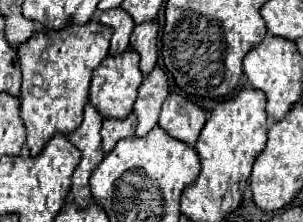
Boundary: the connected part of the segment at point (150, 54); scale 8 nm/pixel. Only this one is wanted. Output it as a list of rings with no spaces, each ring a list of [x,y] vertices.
[[[145,22],[139,24],[129,40],[129,48],[135,50],[141,58],[139,68],[143,72],[143,76],[147,76],[155,64],[157,64],[157,22]]]

